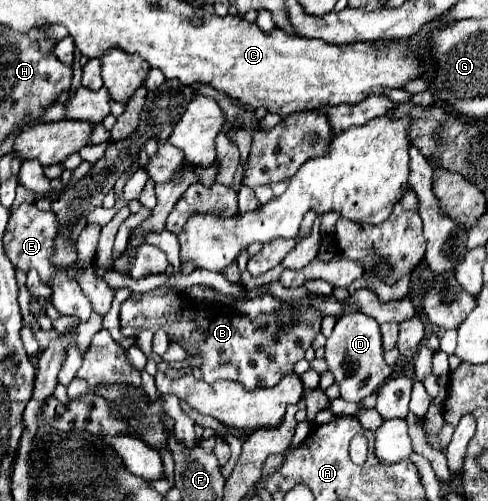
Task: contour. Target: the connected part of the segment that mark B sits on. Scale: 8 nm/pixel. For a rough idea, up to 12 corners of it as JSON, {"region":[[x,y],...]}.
{"region":[[175,291],[131,295],[121,333],[163,329],[203,379],[273,387],[321,329]]}

